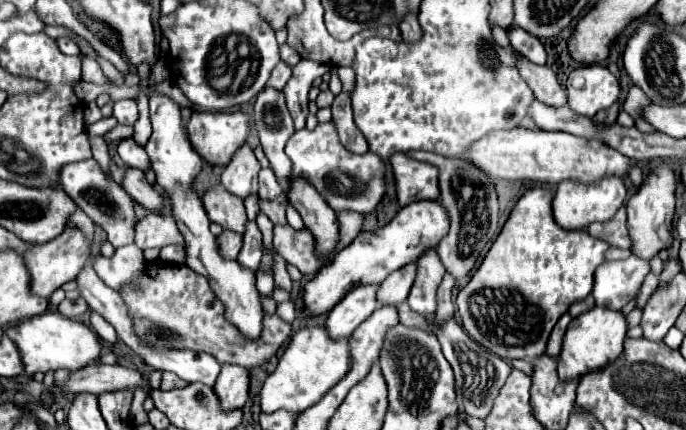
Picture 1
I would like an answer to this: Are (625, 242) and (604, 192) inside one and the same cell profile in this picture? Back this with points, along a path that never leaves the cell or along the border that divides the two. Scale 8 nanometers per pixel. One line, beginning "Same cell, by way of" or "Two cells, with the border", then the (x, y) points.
Two cells, with the border (587, 229), (587, 226), (590, 226), (592, 223), (610, 220), (615, 216), (617, 210), (625, 204)

